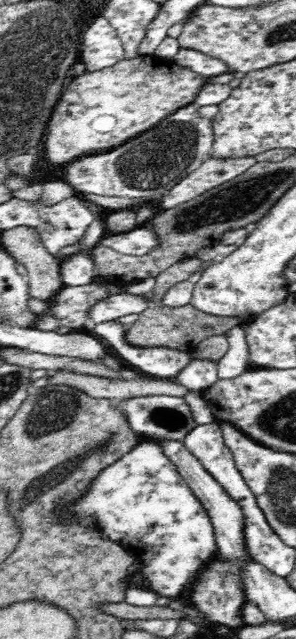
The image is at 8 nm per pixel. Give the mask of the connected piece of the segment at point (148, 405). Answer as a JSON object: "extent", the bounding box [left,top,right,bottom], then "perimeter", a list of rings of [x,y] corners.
{"extent":[113,396,199,441],"perimeter":[[[136,396],[125,400],[113,400],[120,411],[126,413],[130,429],[150,440],[180,440],[182,441],[192,428],[199,424],[194,421],[190,405],[179,396]]]}

